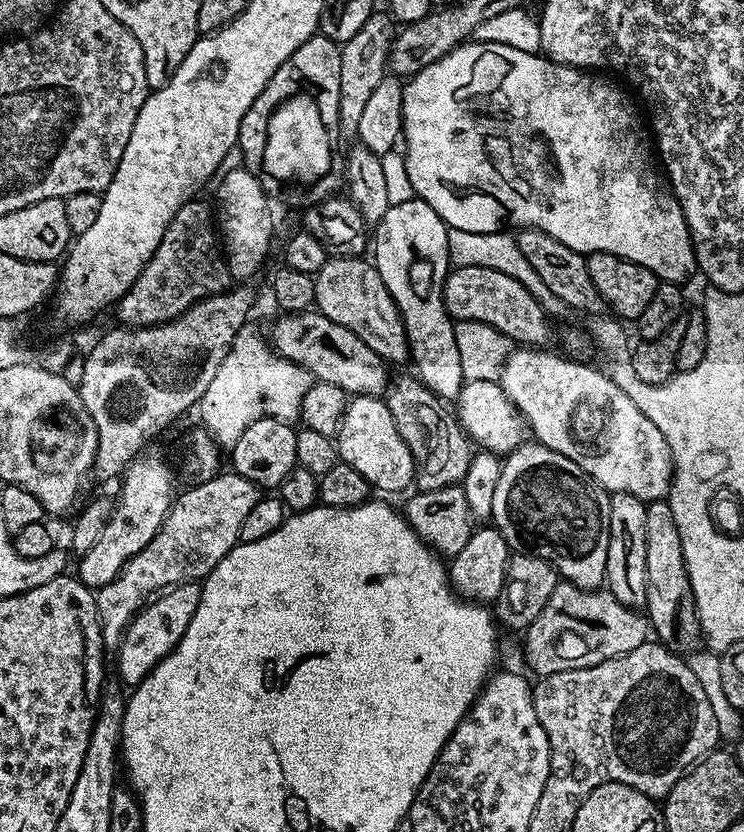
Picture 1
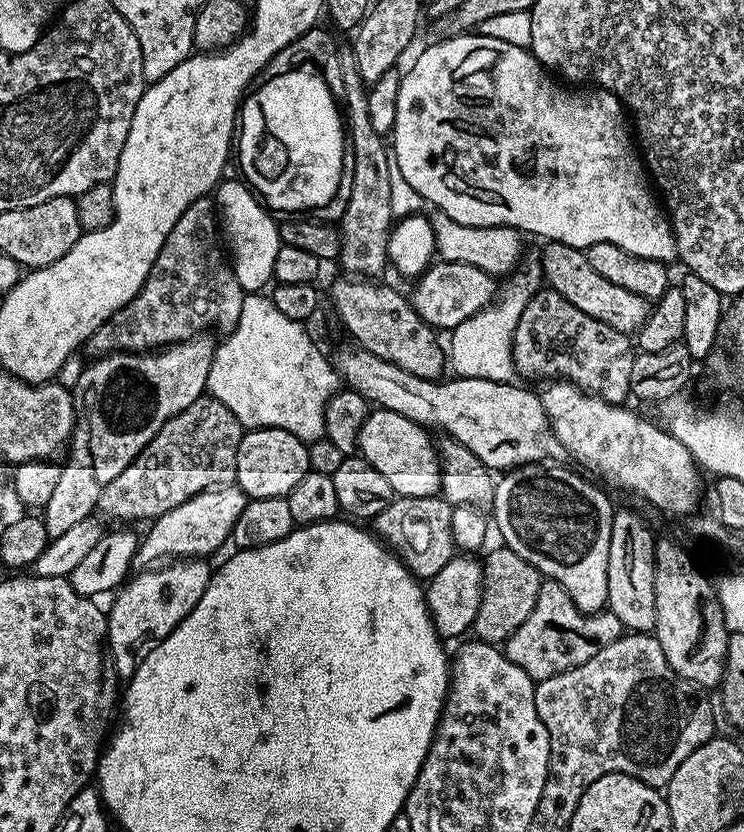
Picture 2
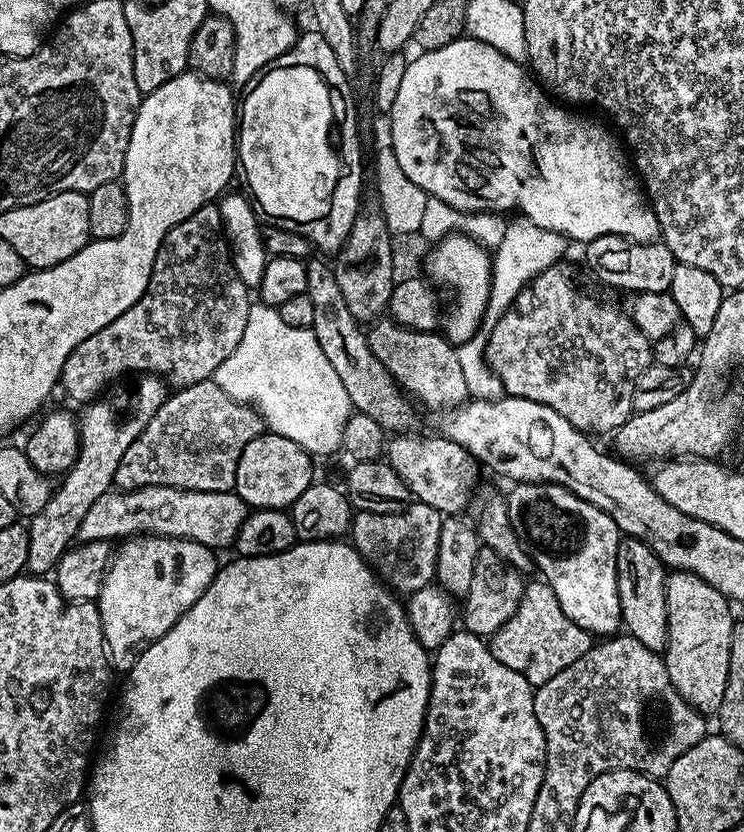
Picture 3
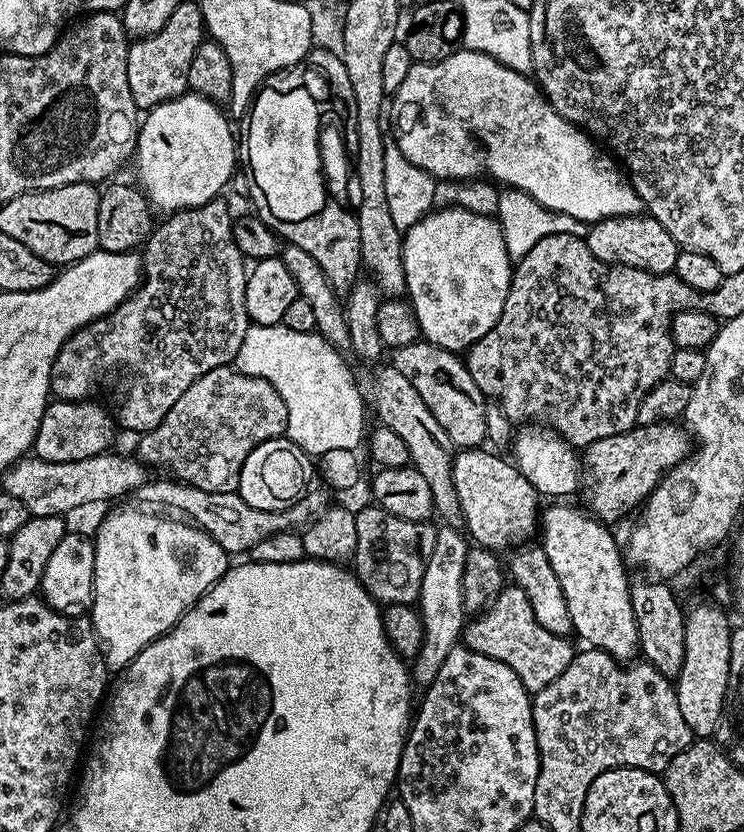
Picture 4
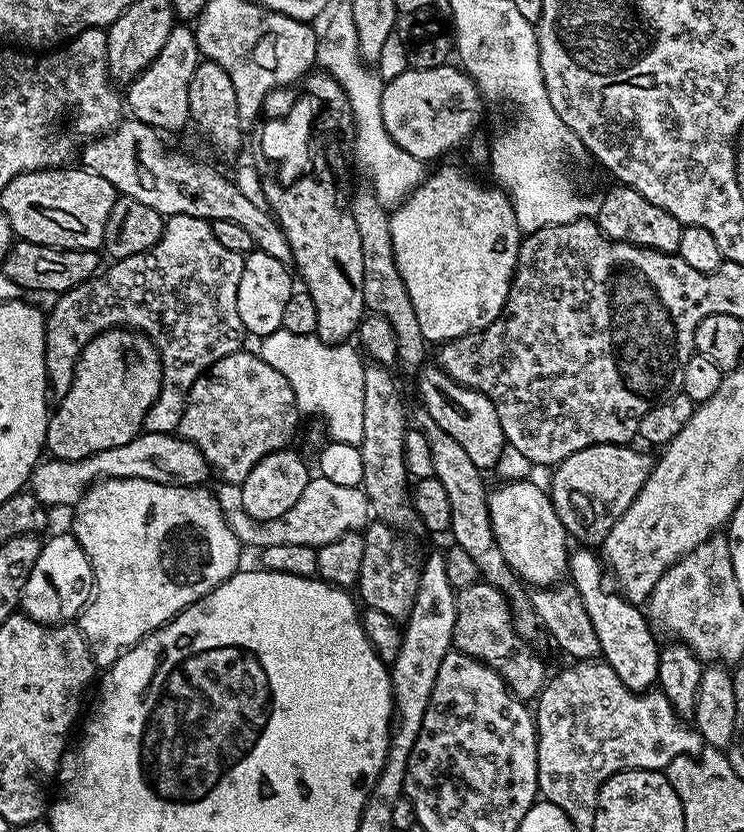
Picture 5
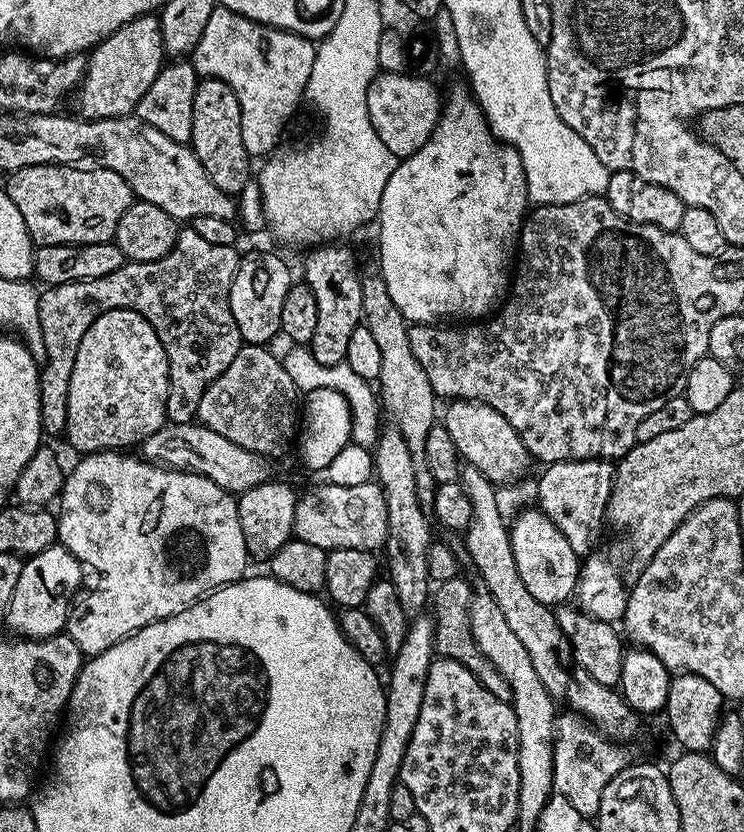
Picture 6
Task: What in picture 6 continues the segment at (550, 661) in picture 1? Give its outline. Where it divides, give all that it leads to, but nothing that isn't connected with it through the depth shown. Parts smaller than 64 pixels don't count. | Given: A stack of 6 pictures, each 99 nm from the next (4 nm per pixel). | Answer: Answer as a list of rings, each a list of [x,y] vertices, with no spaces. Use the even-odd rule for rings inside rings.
[[[458,575],[449,580],[441,580],[435,585],[434,595],[430,600],[430,612],[436,621],[437,653],[445,660],[462,662],[462,666],[466,666],[466,670],[470,670],[470,674],[474,674],[478,682],[482,682],[482,686],[486,686],[486,690],[494,694],[494,698],[511,701],[512,691],[506,678],[502,678],[494,662],[490,662],[486,654],[482,654],[482,650],[478,648],[478,642],[474,640],[474,634],[470,628],[470,606],[474,588],[471,588],[464,579],[463,575]]]

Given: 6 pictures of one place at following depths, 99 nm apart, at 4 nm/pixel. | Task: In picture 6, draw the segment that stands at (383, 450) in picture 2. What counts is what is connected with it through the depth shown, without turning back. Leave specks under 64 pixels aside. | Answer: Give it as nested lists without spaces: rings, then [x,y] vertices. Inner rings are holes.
[[[529,506],[511,523],[510,531],[514,562],[518,566],[518,574],[522,574],[522,582],[526,582],[526,590],[530,590],[530,594],[534,594],[538,602],[549,606],[563,605],[567,601],[564,599],[567,596],[569,599],[575,593],[582,560],[574,554],[574,550],[570,550],[570,542],[566,542],[562,530],[558,530],[558,526],[554,526],[554,522],[550,522],[550,518],[546,518],[546,514],[539,507]]]

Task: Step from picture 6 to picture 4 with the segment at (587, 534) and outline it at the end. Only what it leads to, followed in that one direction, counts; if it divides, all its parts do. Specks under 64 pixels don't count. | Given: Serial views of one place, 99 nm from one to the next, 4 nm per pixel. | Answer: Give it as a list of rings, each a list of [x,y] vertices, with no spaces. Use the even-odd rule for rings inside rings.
[[[679,423],[641,424],[629,432],[614,434],[588,445],[582,452],[586,475],[582,480],[583,503],[587,511],[601,522],[620,520],[627,512],[643,505],[660,485],[665,472],[683,464],[690,455],[690,436]]]

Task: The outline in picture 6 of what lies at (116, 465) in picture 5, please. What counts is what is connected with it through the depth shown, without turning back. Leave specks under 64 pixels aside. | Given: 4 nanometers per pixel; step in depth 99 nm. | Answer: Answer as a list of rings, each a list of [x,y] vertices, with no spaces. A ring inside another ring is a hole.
[[[193,422],[191,424],[165,423],[150,438],[146,438],[142,445],[143,459],[152,464],[159,464],[166,468],[176,468],[179,472],[193,472],[210,478],[218,486],[222,486],[233,494],[250,490],[254,486],[264,484],[273,479],[269,458],[236,445],[222,434],[215,433],[206,425]]]

